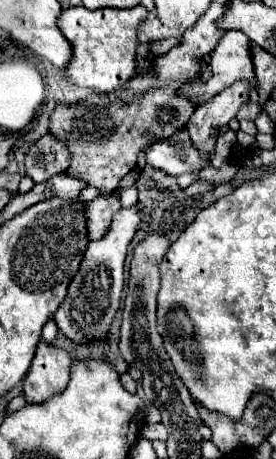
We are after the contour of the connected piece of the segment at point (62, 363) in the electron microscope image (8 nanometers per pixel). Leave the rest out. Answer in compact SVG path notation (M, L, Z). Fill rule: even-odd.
M42 339L24 379L26 401L40 403L56 393L62 393L70 381L70 361L72 357L68 351Z

